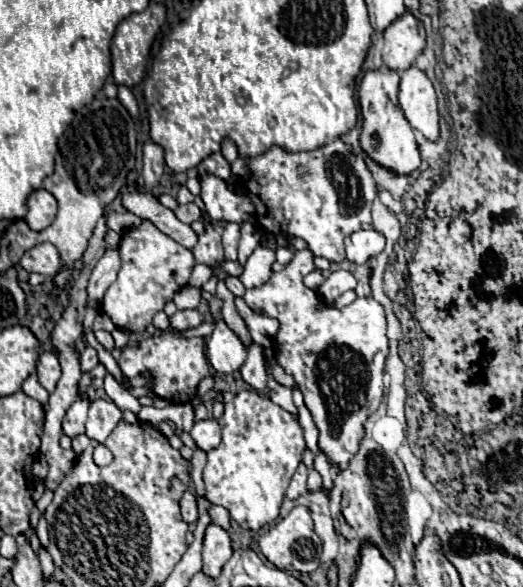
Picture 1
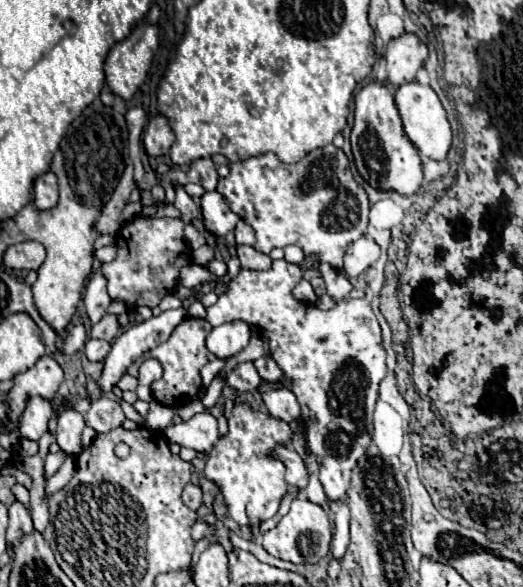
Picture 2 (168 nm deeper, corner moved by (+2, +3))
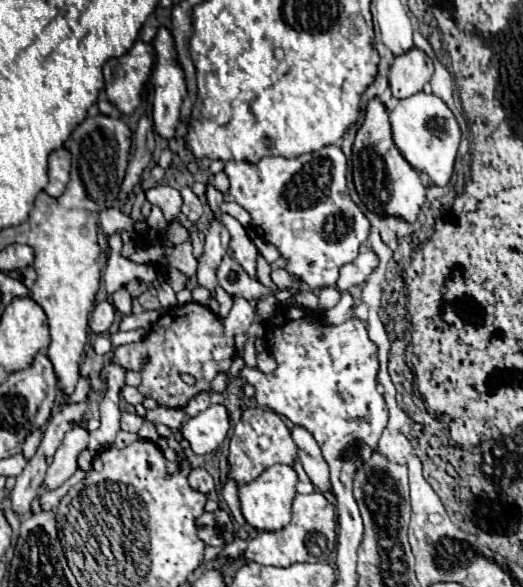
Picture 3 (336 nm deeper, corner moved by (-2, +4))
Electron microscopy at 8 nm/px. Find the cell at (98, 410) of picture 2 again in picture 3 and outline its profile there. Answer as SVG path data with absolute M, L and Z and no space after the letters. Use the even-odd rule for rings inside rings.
M122 412L122 430L126 432L138 432L144 424L144 418L140 418L138 414L128 414L128 412Z

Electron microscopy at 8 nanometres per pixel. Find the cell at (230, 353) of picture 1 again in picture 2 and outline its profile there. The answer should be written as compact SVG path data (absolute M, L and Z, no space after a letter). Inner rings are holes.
M232 321L214 327L206 337L206 347L216 357L222 359L222 357L234 357L248 345L248 341L250 341L250 325L244 321Z

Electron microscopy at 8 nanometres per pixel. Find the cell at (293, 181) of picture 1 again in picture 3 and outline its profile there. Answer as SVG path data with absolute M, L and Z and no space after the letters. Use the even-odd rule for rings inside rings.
M324 146L316 152L302 154L298 158L280 158L280 156L266 156L258 162L226 162L224 172L230 178L230 188L224 194L226 202L240 204L250 216L252 226L260 238L274 244L280 254L288 260L286 270L296 274L302 282L310 288L324 288L334 286L340 266L352 262L358 256L360 246L366 242L370 234L370 222L366 214L352 202L348 188L346 188L346 156L338 146Z

